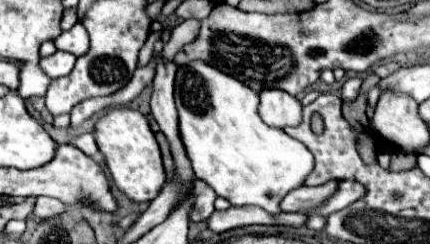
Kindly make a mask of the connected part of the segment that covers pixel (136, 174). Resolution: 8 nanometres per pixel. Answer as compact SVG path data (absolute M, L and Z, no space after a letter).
M115 107L109 113L105 113L97 123L95 123L95 141L99 151L105 157L105 163L111 171L111 177L115 185L133 201L137 203L147 203L157 197L159 189L165 183L165 171L163 171L163 161L161 161L161 151L155 141L155 135L145 119L135 109L129 107Z

